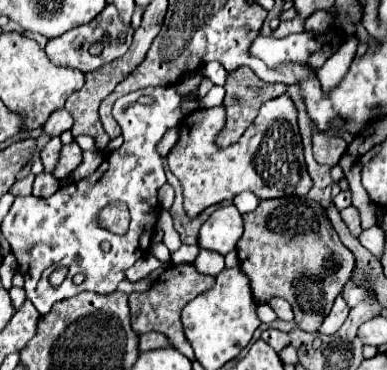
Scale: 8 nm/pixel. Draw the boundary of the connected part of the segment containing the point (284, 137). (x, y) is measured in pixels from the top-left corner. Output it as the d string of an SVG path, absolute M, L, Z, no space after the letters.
M287 93L265 101L243 137L227 149L219 149L215 145L215 135L223 123L223 105L203 109L201 123L193 123L193 113L185 115L179 123L179 141L167 155L169 169L181 181L185 199L183 209L189 219L195 219L201 211L215 203L233 199L241 191L253 191L259 199L273 199L287 195L305 195L311 189L311 177L307 175L297 125L297 107Z

